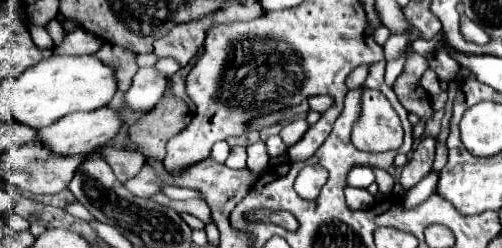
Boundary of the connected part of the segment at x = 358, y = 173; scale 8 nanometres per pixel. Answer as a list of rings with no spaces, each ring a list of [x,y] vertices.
[[[353,168],[353,172],[349,172],[349,186],[367,188],[373,182],[375,182],[375,174],[371,168]]]

